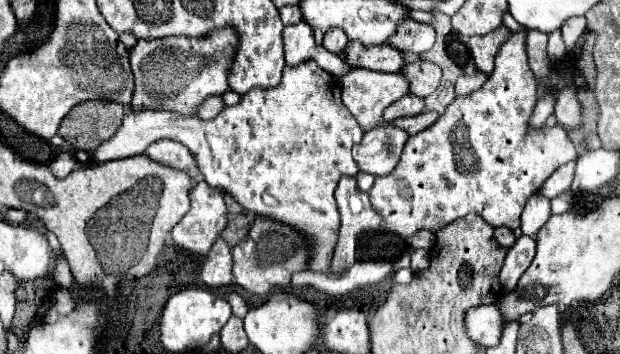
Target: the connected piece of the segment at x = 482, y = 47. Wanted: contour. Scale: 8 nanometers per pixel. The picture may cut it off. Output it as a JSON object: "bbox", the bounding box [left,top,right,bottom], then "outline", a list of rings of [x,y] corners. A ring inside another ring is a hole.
{"bbox":[467,26,511,74],"outline":[[[499,26],[495,32],[489,32],[485,36],[471,36],[467,47],[472,58],[475,58],[475,64],[479,70],[483,70],[485,74],[491,74],[493,58],[509,34],[511,34],[509,28]]]}

